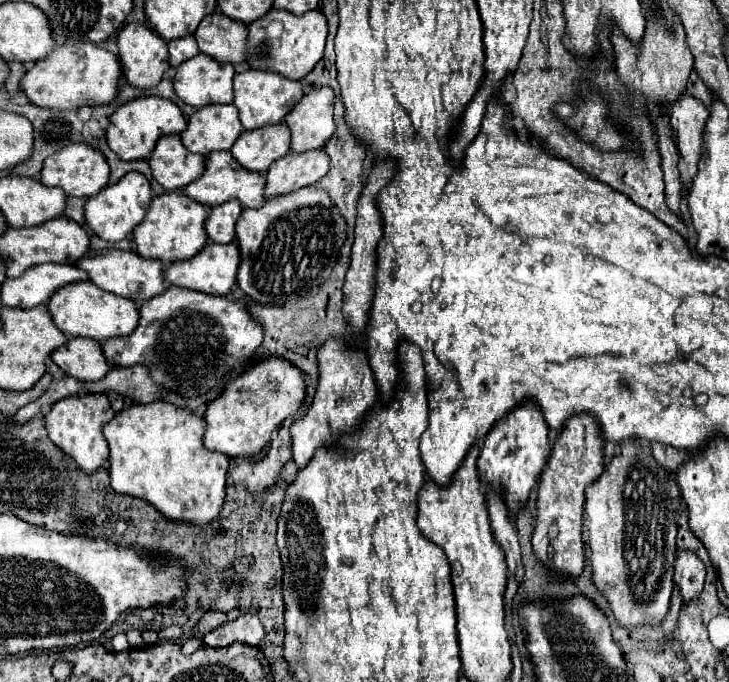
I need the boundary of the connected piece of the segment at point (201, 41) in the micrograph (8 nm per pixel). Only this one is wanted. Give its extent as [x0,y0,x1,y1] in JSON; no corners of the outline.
[195,10,249,64]

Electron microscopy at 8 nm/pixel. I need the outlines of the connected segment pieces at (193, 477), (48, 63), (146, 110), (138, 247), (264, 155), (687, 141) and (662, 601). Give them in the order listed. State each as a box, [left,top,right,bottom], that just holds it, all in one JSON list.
[[103,402,229,526],[21,42,123,110],[107,96,187,160],[133,192,209,264],[231,122,291,172],[671,94,709,192],[583,442,679,630]]

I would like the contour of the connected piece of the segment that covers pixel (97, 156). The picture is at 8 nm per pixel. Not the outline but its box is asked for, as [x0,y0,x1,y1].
[41,144,109,196]

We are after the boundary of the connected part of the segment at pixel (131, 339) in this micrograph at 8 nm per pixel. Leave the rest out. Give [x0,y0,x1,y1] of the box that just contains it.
[103,286,265,398]

